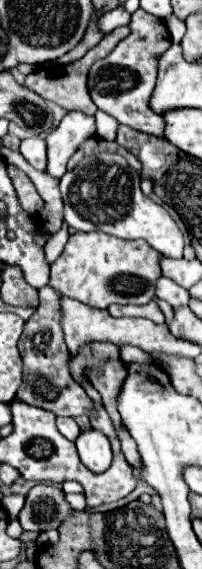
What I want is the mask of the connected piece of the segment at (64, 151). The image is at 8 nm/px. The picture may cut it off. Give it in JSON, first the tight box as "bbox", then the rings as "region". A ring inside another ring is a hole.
{"bbox":[46,112,96,178],"region":[[[68,112],[60,126],[52,130],[46,138],[48,144],[48,164],[46,172],[54,178],[62,178],[66,172],[68,158],[76,152],[76,148],[96,134],[94,116],[84,112]]]}

